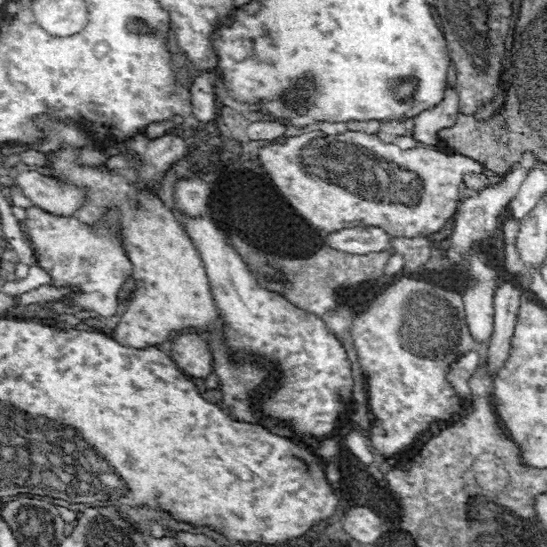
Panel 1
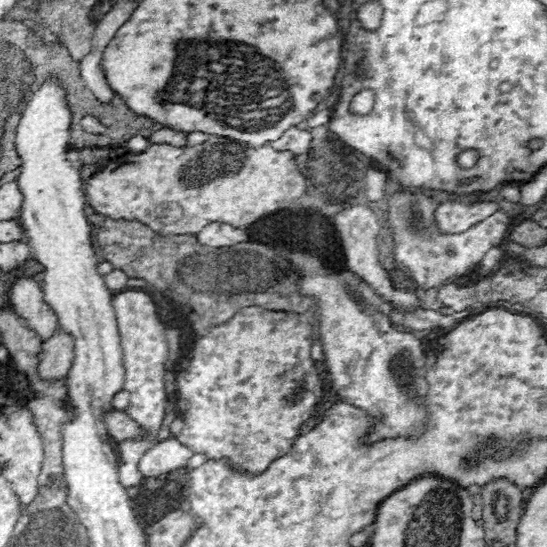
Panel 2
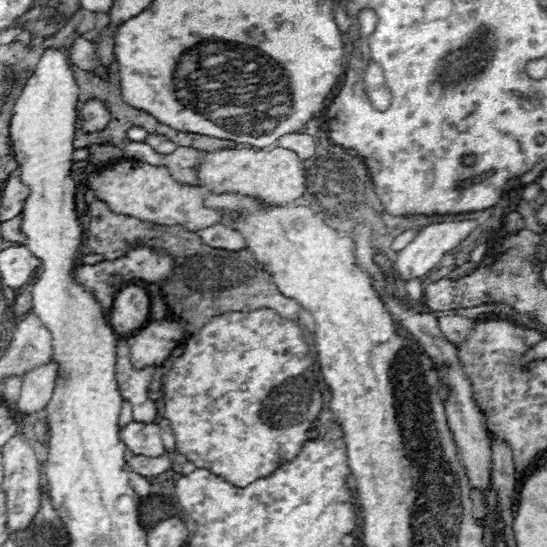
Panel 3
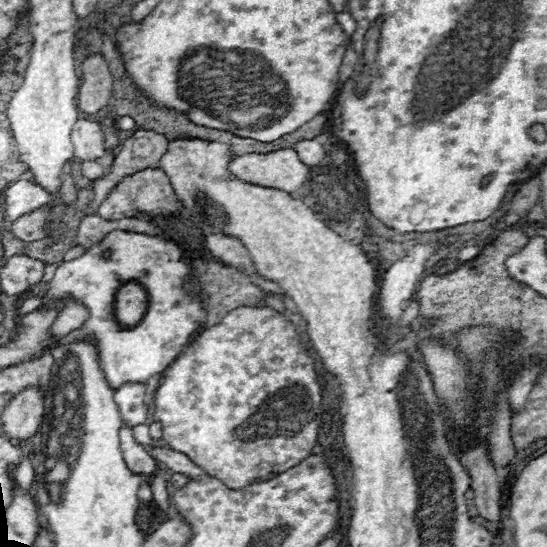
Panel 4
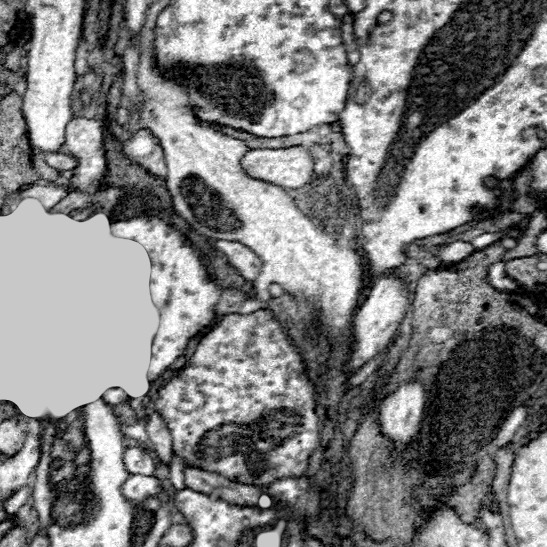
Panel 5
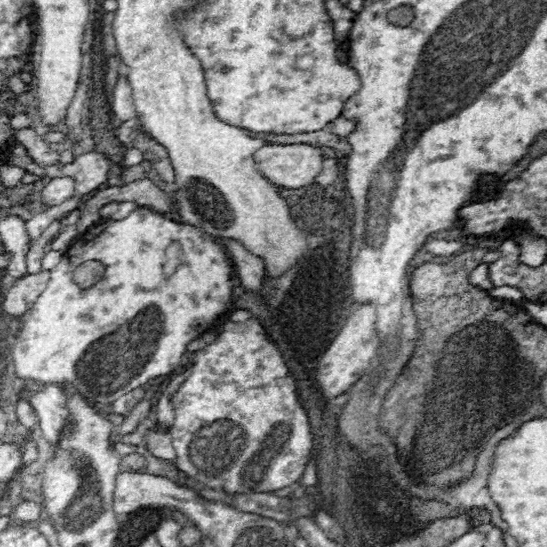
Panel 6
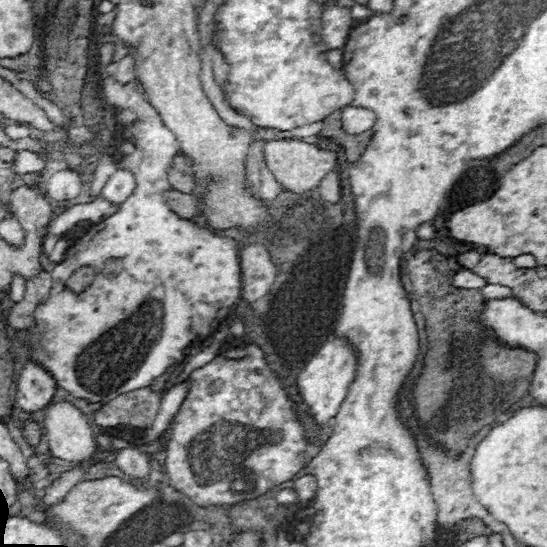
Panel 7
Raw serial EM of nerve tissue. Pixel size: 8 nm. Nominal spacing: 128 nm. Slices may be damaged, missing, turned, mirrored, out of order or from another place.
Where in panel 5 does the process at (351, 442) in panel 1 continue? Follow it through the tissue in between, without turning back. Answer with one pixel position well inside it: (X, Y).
(136, 462)

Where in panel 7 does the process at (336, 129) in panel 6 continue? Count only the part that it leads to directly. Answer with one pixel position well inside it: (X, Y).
(355, 120)

